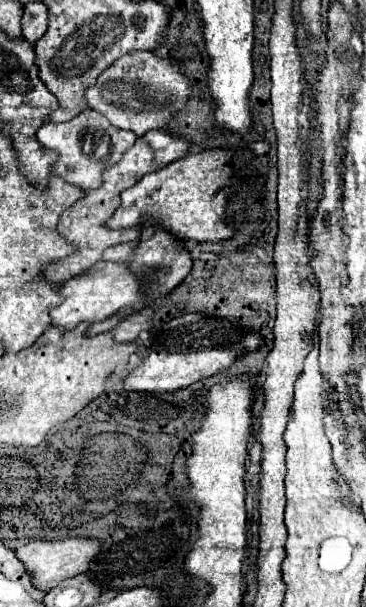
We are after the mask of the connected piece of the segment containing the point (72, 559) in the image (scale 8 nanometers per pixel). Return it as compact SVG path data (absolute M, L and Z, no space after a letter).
M73 536L73 538L55 540L55 542L35 540L35 542L23 544L17 548L17 556L23 560L25 568L29 568L29 572L33 574L33 582L37 582L37 586L41 586L41 590L51 590L51 588L59 586L63 580L87 572L91 560L101 552L101 548L103 548L103 544L99 540Z

